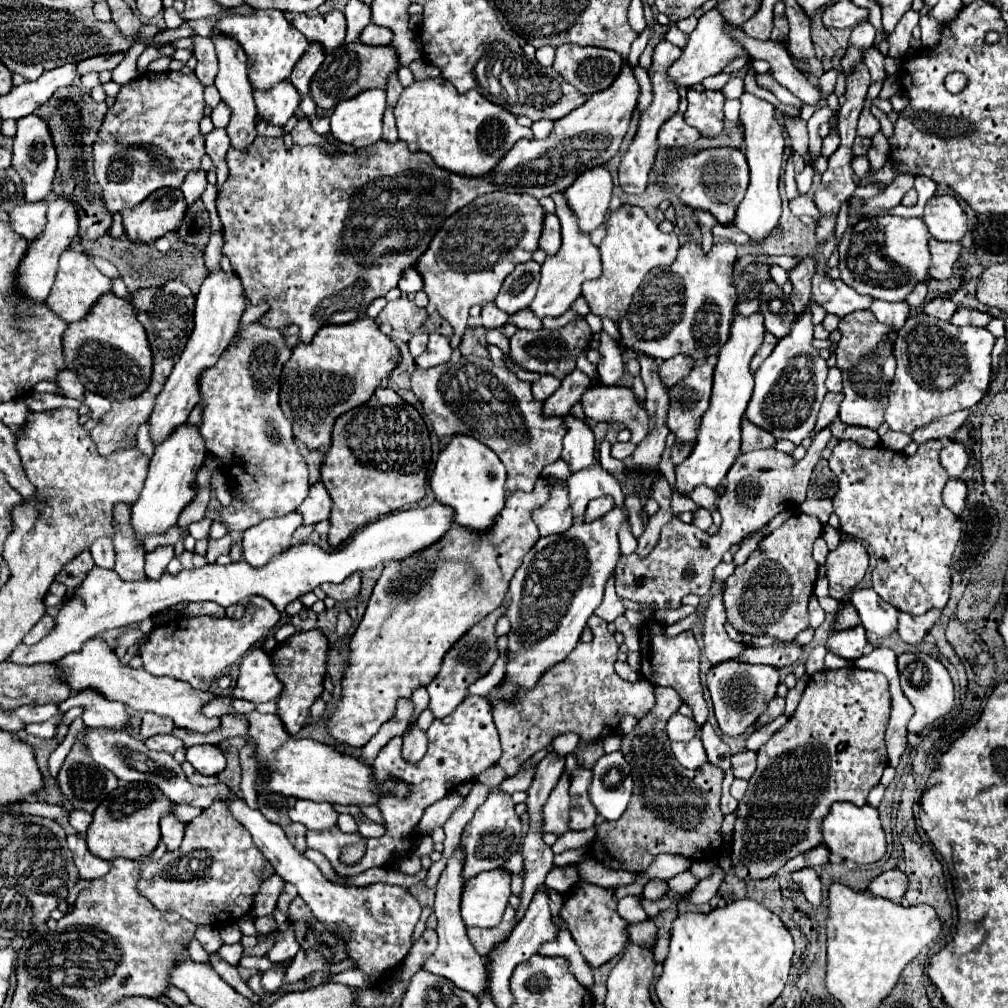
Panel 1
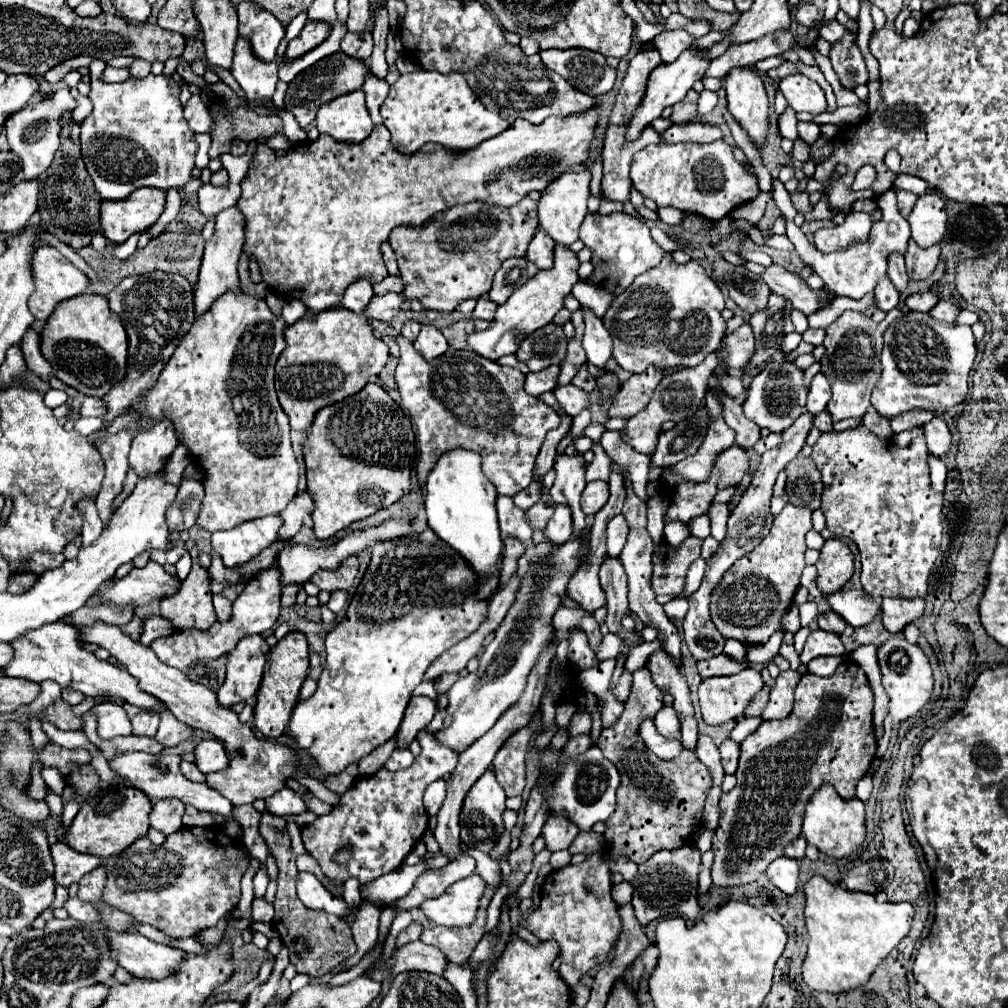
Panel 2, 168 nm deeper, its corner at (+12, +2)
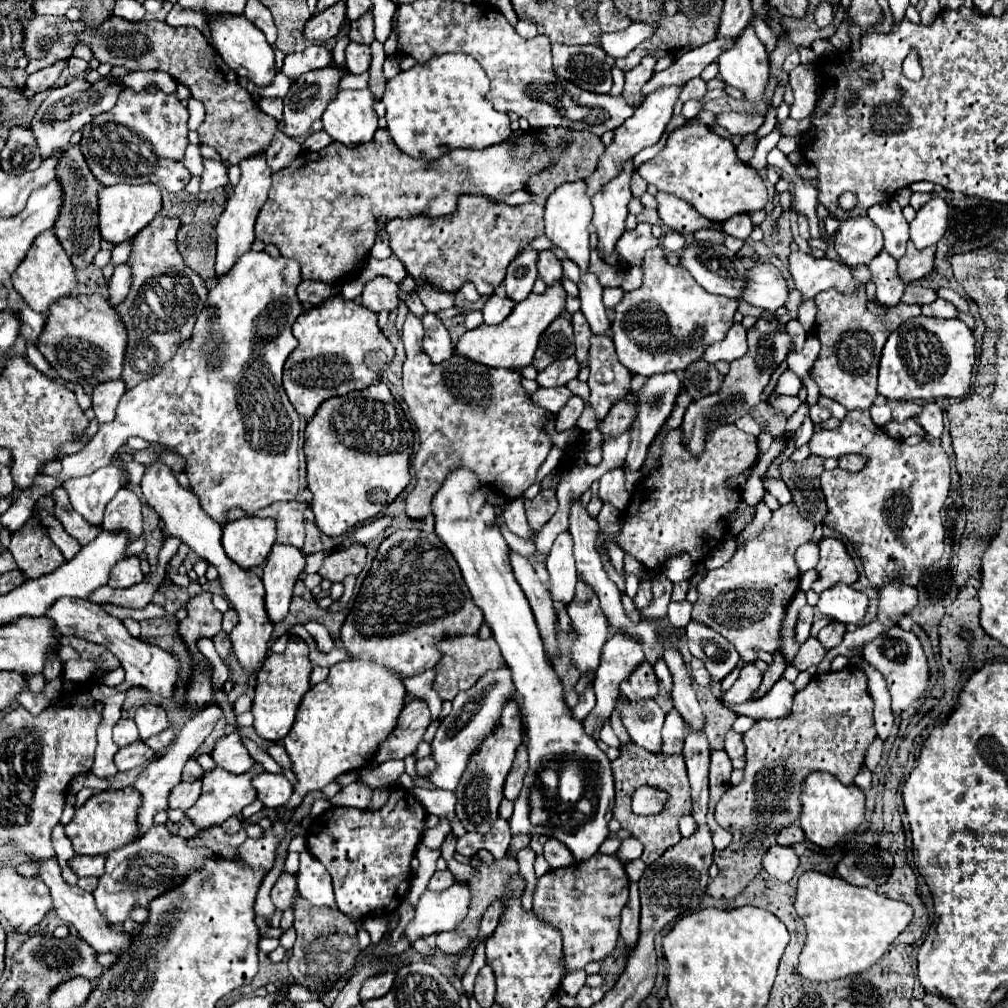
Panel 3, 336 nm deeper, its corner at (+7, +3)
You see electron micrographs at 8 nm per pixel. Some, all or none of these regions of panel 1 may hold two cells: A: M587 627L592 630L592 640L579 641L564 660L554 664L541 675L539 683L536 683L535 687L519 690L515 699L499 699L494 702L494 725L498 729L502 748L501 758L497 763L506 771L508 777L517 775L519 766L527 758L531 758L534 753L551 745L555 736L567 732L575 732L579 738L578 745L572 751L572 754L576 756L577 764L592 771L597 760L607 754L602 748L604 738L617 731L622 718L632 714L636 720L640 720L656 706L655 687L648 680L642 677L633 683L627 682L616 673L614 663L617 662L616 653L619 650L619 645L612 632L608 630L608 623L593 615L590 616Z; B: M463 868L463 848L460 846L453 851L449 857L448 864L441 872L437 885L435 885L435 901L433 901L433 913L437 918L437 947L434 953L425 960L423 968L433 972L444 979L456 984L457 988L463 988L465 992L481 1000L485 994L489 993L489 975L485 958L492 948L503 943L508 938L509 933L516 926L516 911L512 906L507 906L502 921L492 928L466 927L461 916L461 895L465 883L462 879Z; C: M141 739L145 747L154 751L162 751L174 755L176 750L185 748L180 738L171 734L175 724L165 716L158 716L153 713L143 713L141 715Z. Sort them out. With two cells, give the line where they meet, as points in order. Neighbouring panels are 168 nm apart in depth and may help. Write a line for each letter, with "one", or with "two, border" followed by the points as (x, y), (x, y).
A: one
B: two, border (467, 927), (467, 938), (471, 946), (482, 957)
C: two, border (170, 733), (152, 735), (143, 740)

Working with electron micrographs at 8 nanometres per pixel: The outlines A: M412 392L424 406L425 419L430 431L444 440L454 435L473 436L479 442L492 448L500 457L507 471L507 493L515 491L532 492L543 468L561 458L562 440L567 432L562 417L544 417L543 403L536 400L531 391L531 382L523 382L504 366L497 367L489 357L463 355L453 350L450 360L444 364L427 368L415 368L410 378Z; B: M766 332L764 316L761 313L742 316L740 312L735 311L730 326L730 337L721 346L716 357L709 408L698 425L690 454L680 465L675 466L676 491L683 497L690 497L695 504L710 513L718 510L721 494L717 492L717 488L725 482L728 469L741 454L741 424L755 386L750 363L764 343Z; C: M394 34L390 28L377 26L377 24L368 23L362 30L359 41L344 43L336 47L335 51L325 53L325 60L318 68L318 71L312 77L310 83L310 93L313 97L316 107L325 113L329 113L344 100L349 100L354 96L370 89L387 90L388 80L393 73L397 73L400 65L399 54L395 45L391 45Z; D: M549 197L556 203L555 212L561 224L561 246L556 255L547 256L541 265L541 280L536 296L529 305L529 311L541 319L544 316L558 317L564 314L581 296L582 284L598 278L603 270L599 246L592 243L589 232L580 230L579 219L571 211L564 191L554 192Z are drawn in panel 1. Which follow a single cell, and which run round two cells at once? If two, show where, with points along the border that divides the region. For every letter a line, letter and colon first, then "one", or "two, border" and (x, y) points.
A: one
B: two, border (716, 489), (700, 484), (689, 496)
C: two, border (358, 41), (369, 45), (390, 45)
D: one

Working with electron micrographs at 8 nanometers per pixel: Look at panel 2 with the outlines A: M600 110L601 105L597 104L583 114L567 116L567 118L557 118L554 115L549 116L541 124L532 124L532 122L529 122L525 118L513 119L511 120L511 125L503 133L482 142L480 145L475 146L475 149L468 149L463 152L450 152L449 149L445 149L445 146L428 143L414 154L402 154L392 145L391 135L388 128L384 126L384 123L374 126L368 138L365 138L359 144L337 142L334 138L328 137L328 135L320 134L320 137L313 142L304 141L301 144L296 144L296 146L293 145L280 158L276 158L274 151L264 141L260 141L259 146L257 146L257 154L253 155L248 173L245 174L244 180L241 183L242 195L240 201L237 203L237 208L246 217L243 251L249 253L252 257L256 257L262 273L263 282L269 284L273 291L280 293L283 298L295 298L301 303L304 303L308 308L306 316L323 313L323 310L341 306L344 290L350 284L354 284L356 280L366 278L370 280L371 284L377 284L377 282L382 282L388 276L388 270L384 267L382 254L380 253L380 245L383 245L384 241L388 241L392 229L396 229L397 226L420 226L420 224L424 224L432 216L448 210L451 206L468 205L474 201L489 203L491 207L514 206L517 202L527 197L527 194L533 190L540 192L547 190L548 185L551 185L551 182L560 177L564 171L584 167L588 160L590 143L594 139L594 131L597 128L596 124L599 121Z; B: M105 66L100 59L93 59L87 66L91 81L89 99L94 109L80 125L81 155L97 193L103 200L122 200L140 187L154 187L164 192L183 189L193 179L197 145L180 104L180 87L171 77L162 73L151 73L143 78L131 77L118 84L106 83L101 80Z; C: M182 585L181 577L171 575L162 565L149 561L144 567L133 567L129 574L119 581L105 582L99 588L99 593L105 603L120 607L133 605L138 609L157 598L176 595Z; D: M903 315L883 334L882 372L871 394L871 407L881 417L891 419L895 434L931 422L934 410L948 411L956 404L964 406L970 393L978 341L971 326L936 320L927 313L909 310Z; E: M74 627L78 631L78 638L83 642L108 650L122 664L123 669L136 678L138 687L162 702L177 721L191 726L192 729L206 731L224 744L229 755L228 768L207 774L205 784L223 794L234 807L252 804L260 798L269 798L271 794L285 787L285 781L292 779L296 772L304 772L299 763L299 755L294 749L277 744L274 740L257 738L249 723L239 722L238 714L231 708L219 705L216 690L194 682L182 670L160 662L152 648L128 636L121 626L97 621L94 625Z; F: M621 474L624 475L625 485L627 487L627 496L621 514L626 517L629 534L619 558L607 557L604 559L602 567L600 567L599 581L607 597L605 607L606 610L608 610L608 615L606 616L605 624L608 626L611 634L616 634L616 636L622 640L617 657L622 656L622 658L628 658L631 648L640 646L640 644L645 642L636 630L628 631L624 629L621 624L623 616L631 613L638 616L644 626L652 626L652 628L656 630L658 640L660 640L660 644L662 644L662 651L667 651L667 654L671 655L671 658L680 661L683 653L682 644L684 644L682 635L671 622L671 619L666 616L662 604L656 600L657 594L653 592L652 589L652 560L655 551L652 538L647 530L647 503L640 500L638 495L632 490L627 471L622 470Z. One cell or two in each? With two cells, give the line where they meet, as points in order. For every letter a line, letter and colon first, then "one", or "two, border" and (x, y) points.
A: one
B: one
C: one
D: two, border (931, 411), (923, 408), (913, 408), (890, 418)
E: one
F: two, border (619, 558), (618, 560), (626, 575), (626, 597), (630, 612)

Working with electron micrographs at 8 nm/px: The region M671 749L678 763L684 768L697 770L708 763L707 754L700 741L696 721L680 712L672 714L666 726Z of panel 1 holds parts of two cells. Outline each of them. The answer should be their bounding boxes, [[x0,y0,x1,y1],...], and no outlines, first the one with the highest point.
[[666,712,699,742],[671,737,708,770]]

